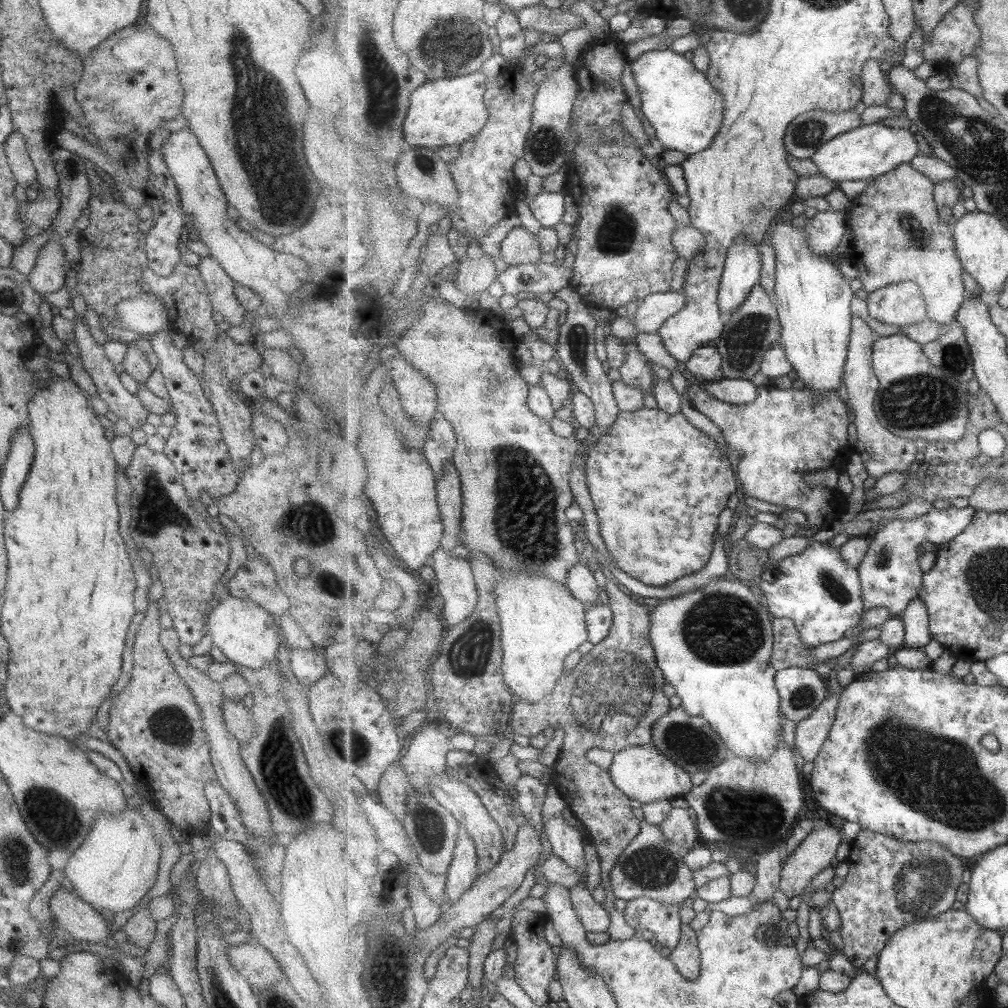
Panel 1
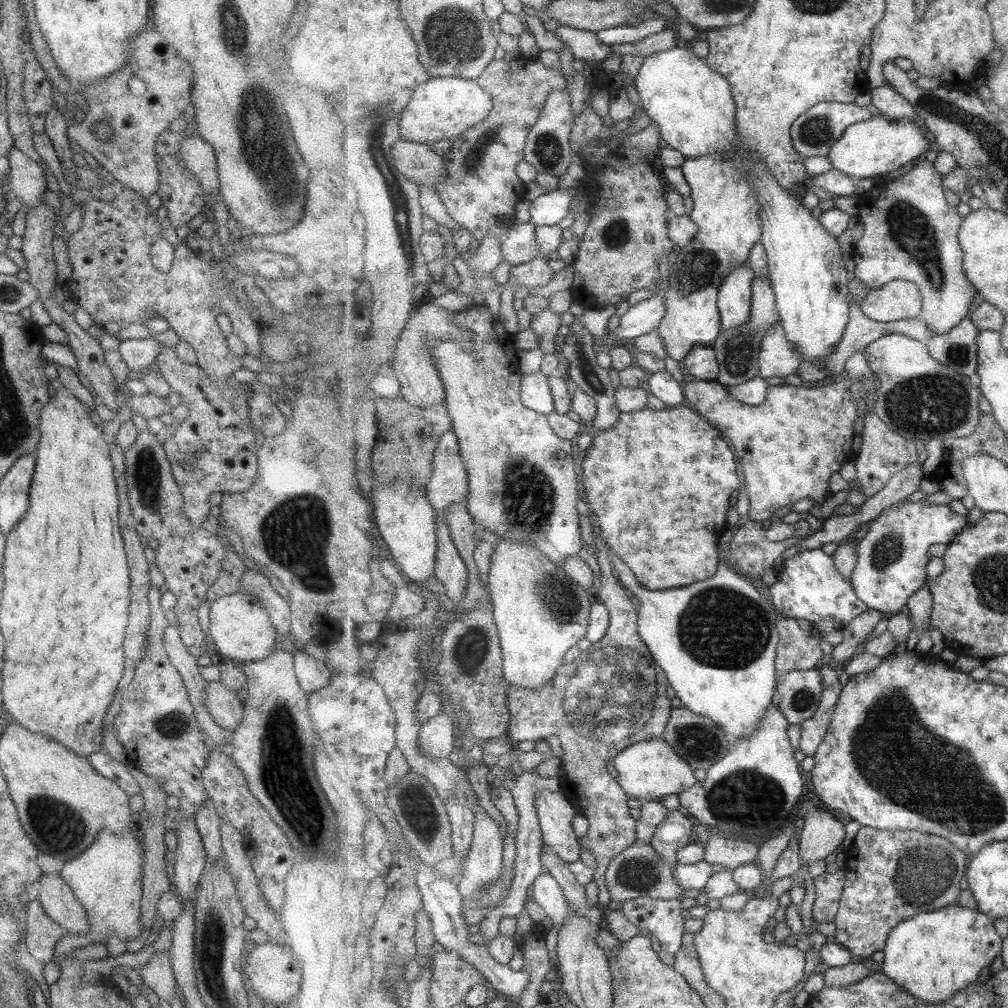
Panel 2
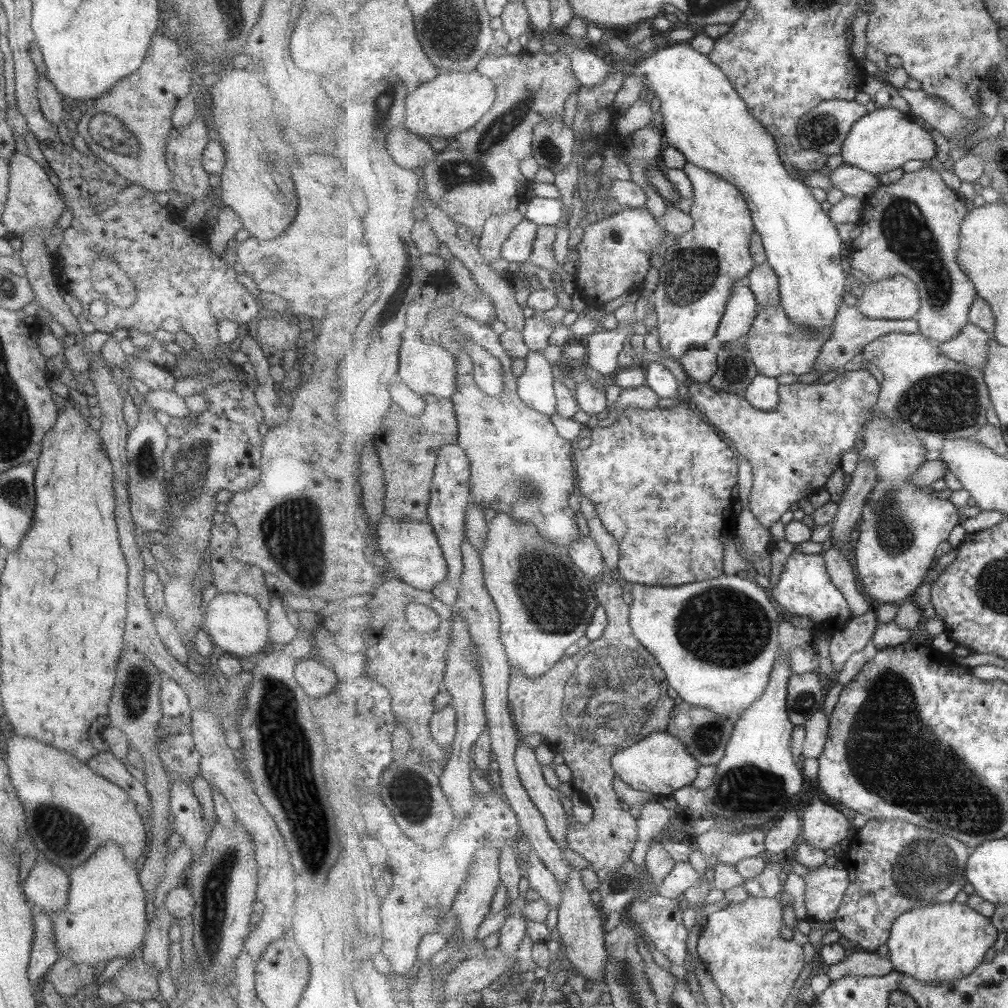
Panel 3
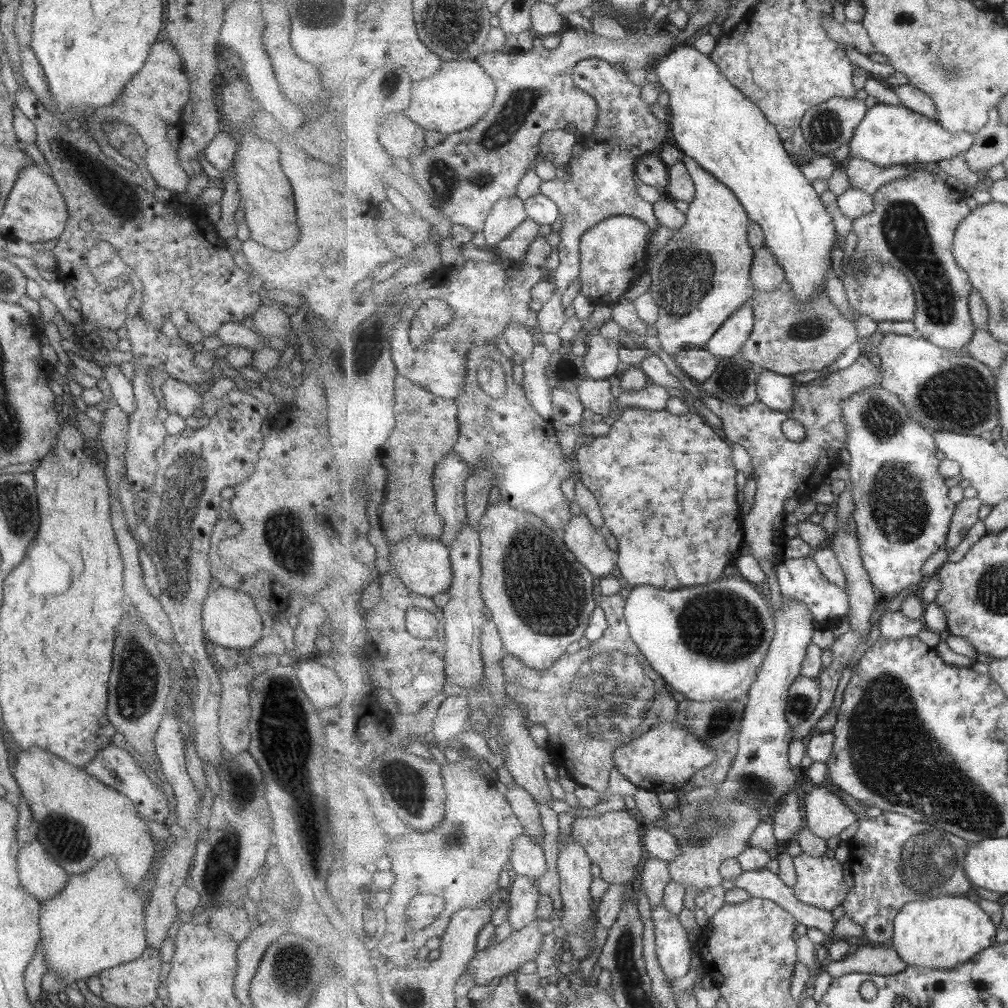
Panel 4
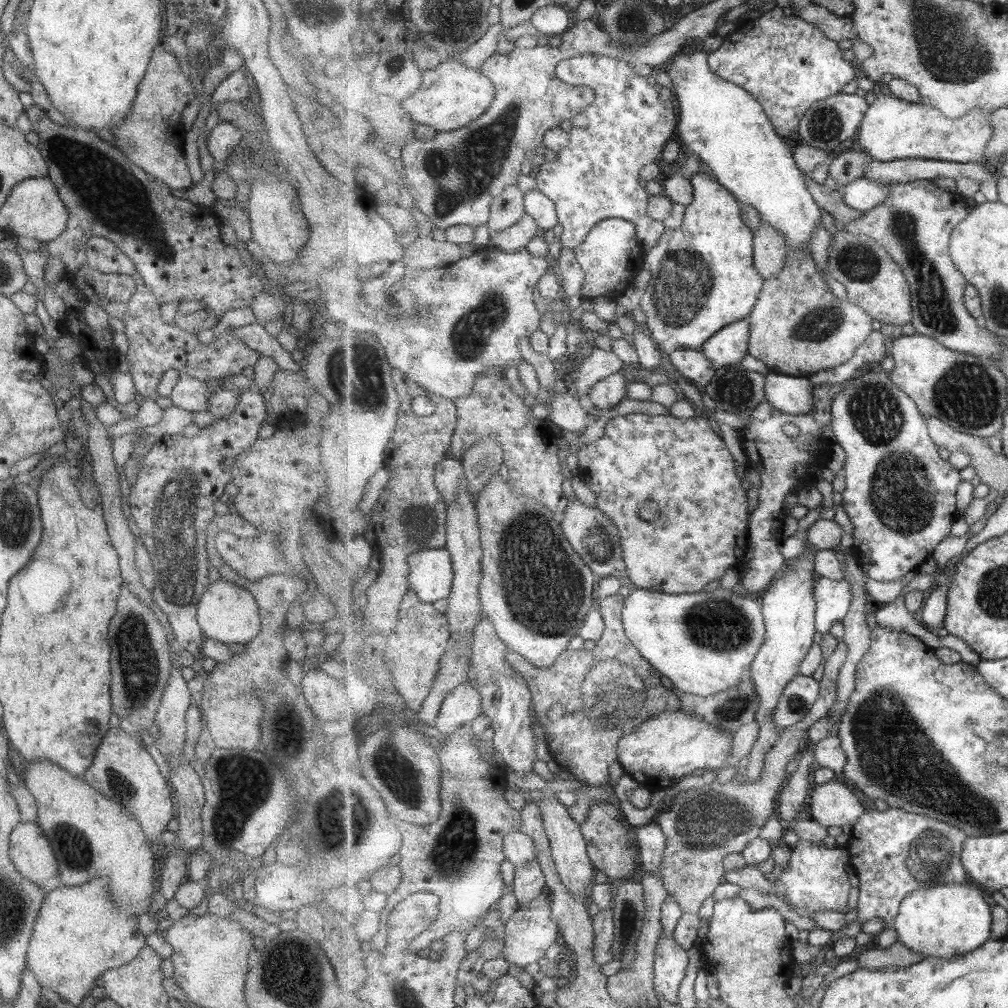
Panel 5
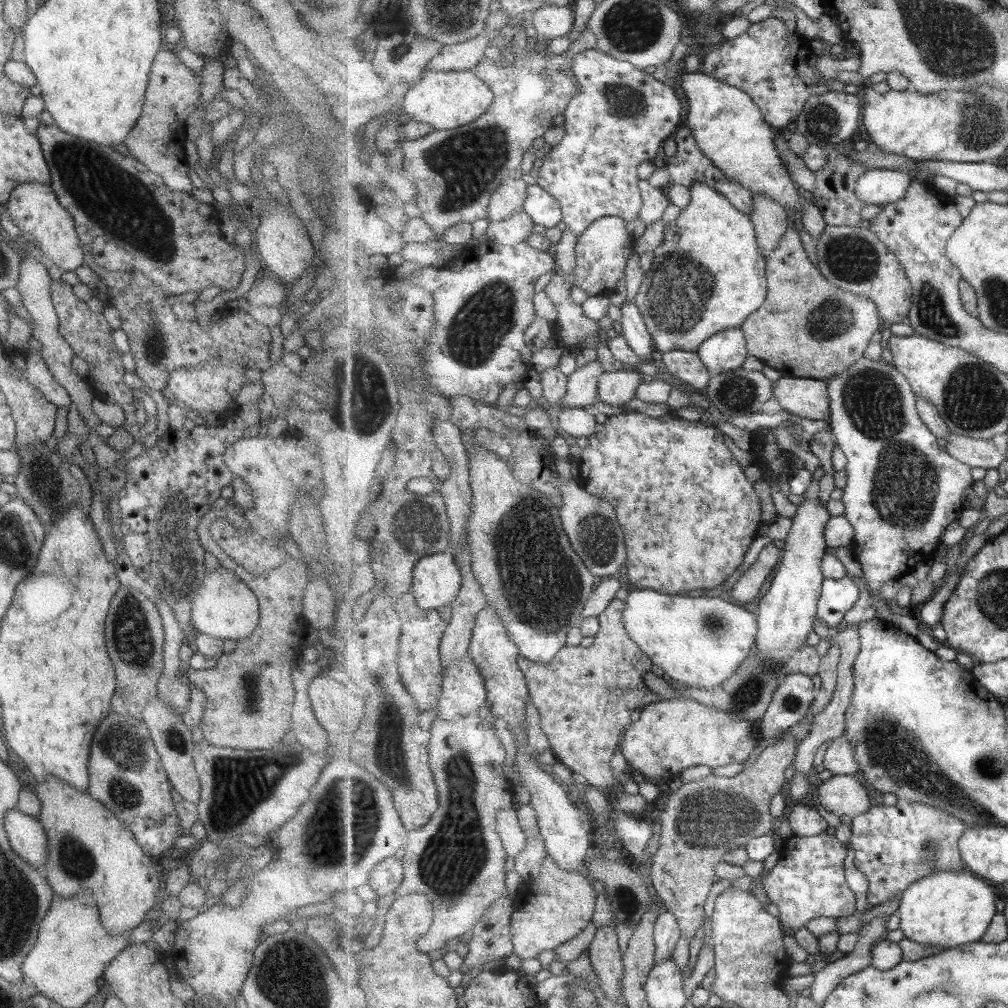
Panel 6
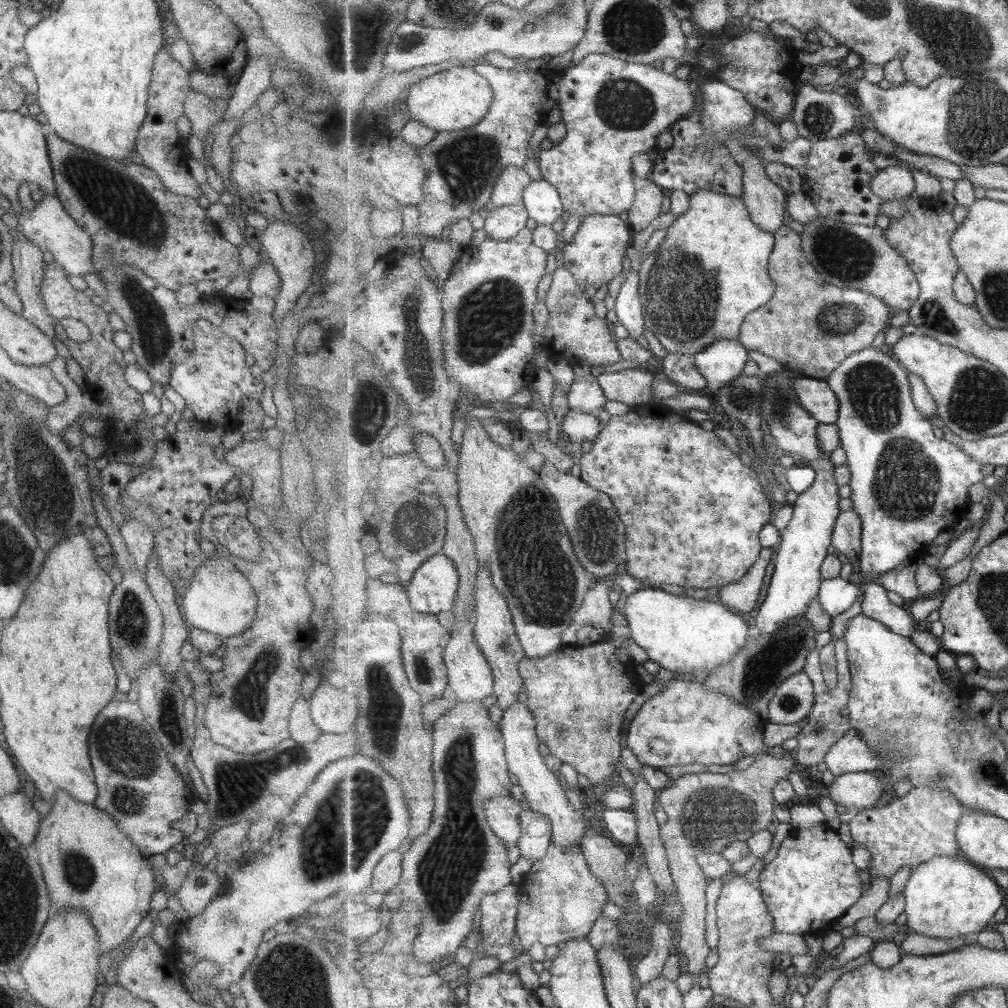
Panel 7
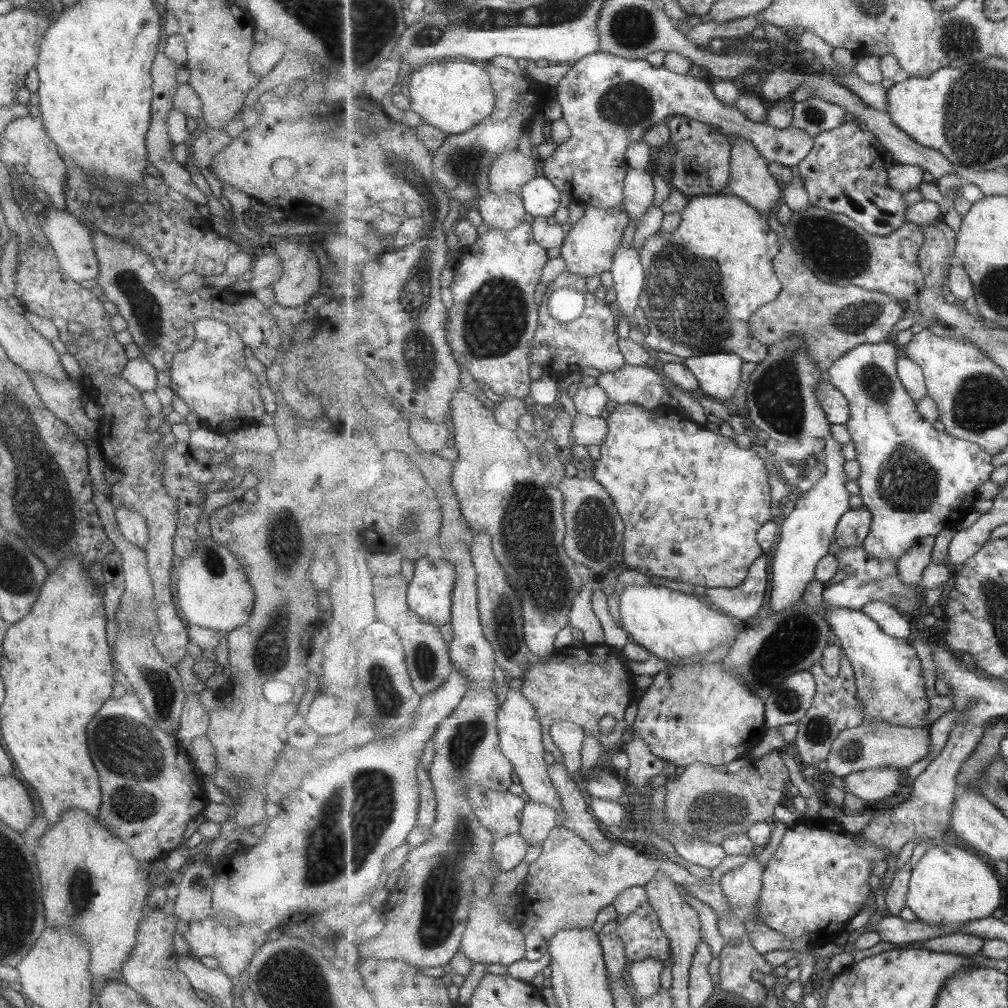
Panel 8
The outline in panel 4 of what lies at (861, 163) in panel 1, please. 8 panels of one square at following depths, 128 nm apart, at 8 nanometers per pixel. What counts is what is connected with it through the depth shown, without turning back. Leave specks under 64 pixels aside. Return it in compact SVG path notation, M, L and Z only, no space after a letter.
M877 102L855 129L849 145L853 157L868 160L881 167L915 162L941 162L963 156L976 141L973 132L949 132L938 120L913 112L910 108Z

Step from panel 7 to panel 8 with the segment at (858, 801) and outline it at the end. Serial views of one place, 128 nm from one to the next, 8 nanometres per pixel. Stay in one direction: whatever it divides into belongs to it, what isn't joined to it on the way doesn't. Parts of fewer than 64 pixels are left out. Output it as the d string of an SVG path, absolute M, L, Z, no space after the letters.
M871 768L859 772L851 772L847 776L844 776L844 784L846 793L851 792L853 795L863 799L865 802L877 802L877 800L883 800L887 796L897 792L901 785L904 783L904 775L899 773L898 768Z

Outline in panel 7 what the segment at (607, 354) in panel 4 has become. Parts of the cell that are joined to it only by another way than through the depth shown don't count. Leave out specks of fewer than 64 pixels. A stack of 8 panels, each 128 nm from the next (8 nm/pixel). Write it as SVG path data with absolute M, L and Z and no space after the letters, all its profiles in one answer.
M591 373L574 378L569 388L567 396L570 409L573 411L594 415L607 404L608 399L599 384L598 376Z

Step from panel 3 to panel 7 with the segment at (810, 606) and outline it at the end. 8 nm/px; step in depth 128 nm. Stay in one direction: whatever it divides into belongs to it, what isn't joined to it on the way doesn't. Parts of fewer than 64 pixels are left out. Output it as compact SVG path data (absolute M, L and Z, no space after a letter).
M840 577L824 579L818 596L825 612L833 616L849 610L859 598L859 586Z

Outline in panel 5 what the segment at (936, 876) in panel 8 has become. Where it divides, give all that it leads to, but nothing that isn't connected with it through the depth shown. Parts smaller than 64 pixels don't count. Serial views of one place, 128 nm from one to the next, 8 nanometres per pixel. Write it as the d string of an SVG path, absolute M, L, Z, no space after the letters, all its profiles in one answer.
M971 881L965 885L940 885L911 892L901 904L894 924L898 941L913 952L924 954L927 959L951 960L954 956L981 948L991 939L994 923L991 906L983 896L986 893L987 890Z

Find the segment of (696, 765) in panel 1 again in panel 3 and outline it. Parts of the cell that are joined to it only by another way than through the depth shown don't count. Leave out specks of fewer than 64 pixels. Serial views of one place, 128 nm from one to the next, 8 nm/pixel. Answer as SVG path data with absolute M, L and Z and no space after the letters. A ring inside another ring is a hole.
M684 701L676 705L675 712L668 726L668 731L687 744L689 751L697 757L701 765L713 765L716 768L726 755L726 748L734 735L734 730L735 722L730 720L730 718L715 714L710 708L695 706ZM685 712L689 712L689 716L685 716Z

